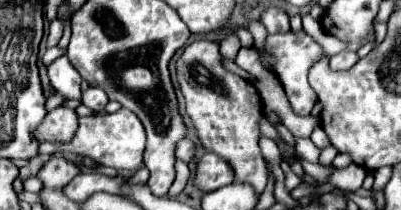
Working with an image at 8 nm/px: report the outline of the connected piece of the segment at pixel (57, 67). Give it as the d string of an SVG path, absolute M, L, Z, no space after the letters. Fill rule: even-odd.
M57 58L55 62L51 62L47 66L47 72L49 72L49 80L53 84L53 88L63 94L65 98L69 100L79 100L81 98L81 90L79 90L79 84L81 84L81 76L79 72L69 64L67 58Z

